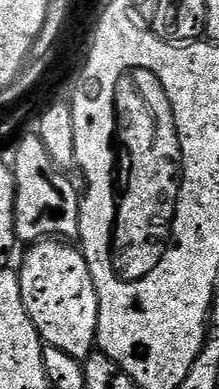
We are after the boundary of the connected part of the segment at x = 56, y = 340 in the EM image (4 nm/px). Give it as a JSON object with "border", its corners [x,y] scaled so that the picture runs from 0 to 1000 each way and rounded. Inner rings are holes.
{"border":[[[301,617],[151,625],[78,697],[110,792],[210,889],[274,895],[333,920],[397,923],[447,877],[447,763],[420,699],[370,640]]]}

